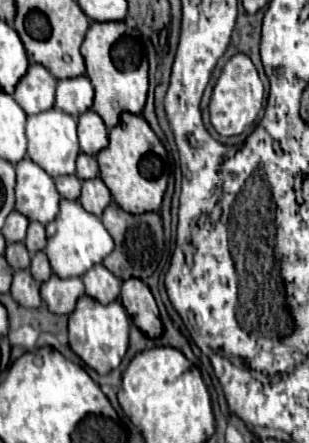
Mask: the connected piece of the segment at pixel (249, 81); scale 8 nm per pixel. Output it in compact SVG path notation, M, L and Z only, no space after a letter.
M235 54L227 60L223 66L213 92L211 92L211 102L209 102L209 116L213 128L221 136L237 136L245 132L257 118L259 110L263 106L263 84L259 80L259 74L247 54Z

